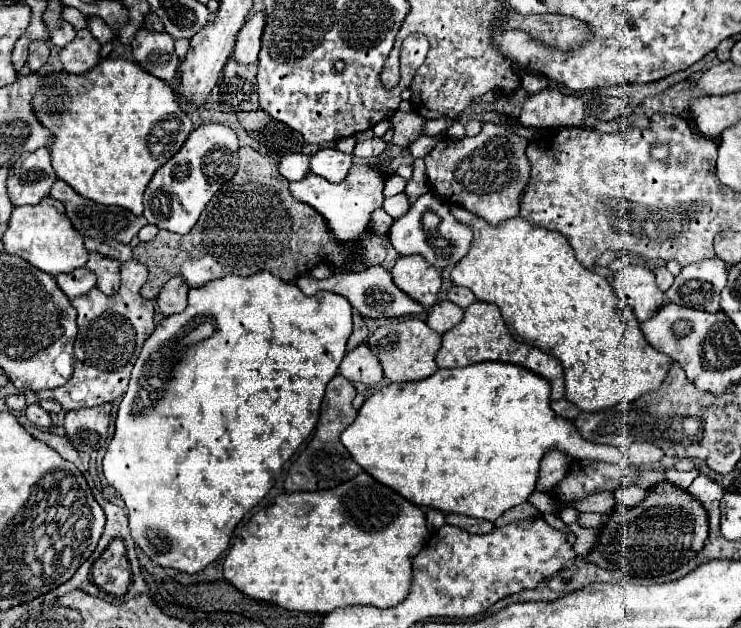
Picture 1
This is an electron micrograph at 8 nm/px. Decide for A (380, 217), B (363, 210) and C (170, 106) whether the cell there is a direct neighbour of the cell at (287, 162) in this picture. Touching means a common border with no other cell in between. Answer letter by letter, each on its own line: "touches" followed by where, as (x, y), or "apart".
A: apart
B: touches (301, 178)
C: apart

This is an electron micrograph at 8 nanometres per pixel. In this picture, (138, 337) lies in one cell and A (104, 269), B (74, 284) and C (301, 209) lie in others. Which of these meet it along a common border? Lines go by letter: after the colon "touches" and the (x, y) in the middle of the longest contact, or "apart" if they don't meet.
A: touches (118, 287)
B: touches (84, 293)
C: touches (146, 281)

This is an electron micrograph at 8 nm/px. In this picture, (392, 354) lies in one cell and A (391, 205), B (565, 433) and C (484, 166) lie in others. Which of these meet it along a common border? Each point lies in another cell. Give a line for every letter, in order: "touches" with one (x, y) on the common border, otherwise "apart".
A: apart
B: touches (413, 380)
C: apart

